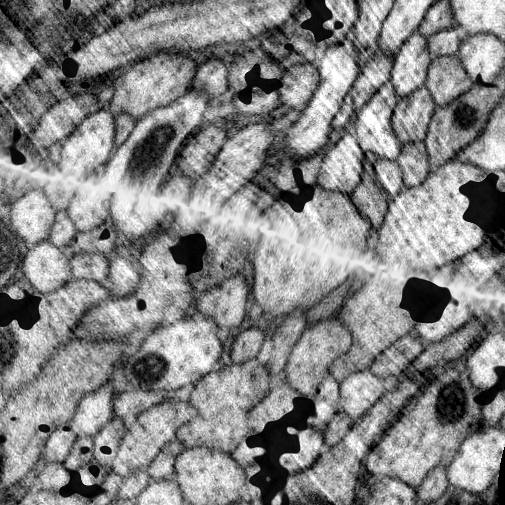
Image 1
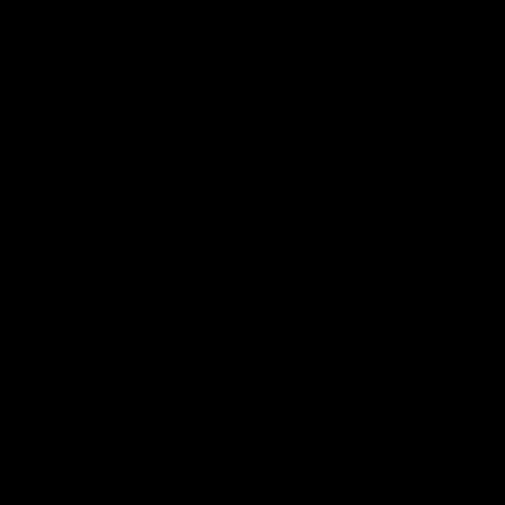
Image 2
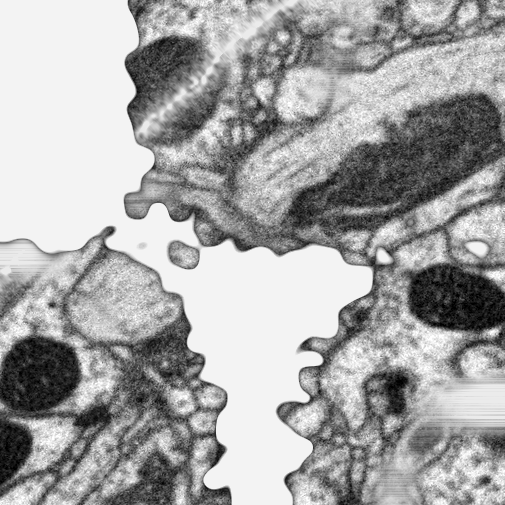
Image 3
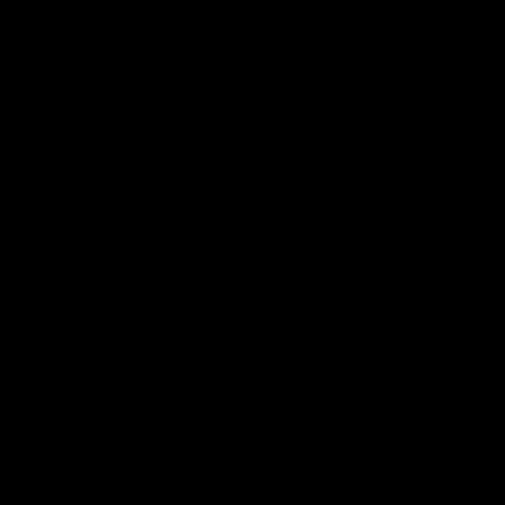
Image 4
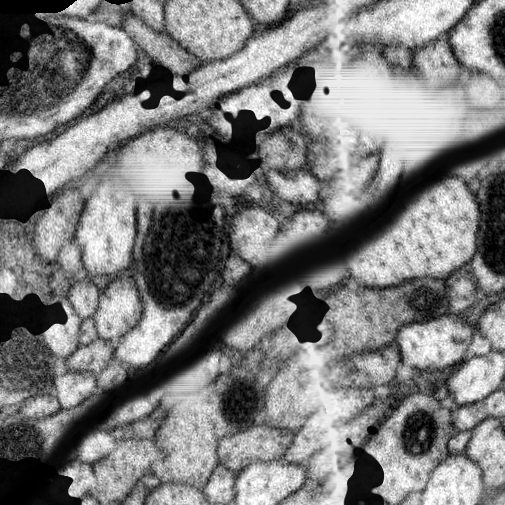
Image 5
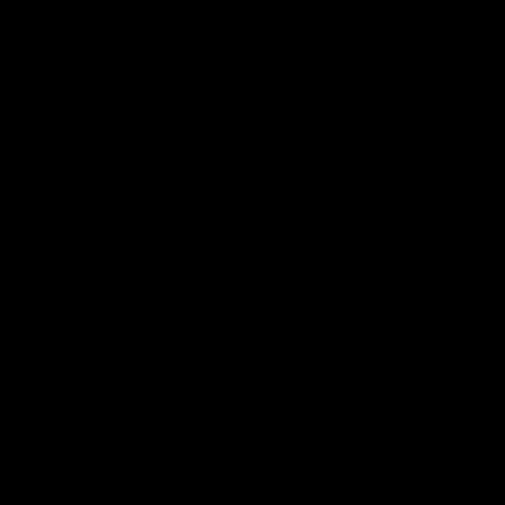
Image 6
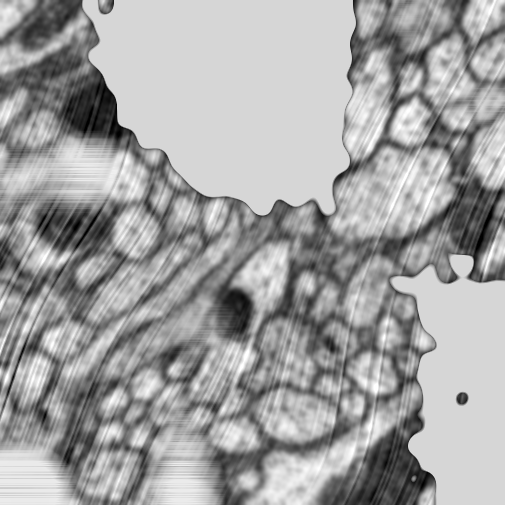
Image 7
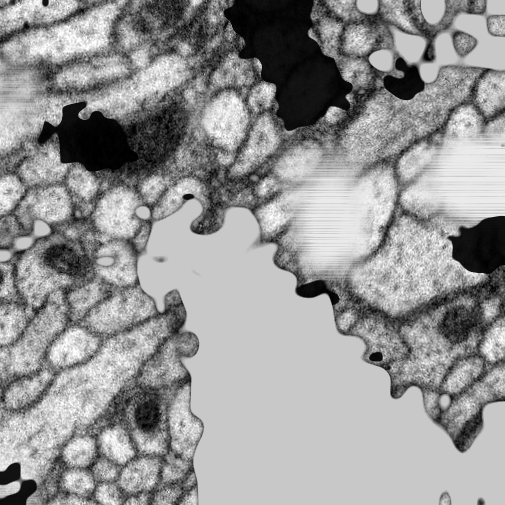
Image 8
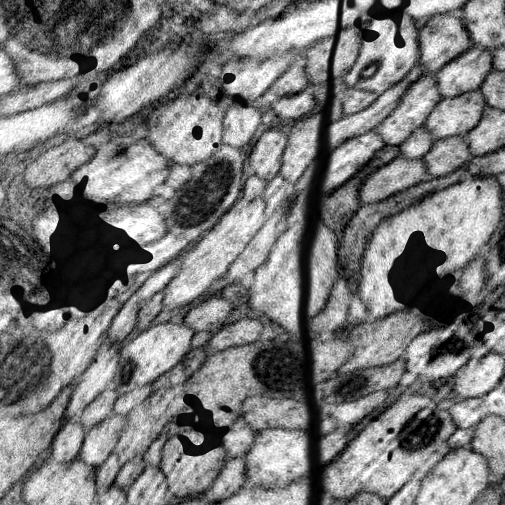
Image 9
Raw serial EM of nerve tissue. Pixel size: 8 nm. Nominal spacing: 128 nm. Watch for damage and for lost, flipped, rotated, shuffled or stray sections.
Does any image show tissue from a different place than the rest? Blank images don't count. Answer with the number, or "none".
3

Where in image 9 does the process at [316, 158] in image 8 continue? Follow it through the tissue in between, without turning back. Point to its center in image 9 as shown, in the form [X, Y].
[267, 157]

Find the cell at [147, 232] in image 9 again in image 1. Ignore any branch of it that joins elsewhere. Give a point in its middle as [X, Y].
[92, 206]

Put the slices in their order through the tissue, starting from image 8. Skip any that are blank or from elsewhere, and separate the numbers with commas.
8, 7, 1, 5, 9

